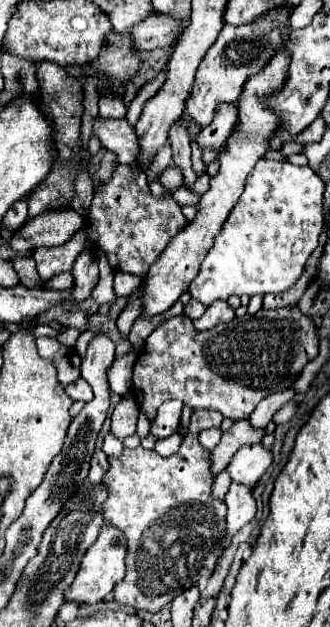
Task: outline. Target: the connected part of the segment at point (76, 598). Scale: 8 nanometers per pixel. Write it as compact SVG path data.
M102 527L94 545L90 545L90 549L86 551L86 555L80 563L80 569L76 573L76 579L70 585L70 589L66 591L64 599L78 603L78 605L96 605L96 603L104 601L106 595L114 589L114 585L118 585L124 577L124 557L126 557L124 535L114 527Z

